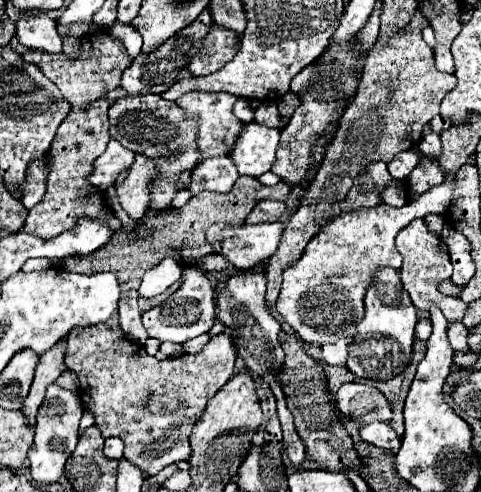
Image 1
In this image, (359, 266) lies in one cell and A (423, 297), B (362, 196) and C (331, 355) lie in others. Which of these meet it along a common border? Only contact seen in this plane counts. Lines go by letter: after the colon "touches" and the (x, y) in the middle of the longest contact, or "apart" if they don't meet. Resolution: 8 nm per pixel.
A: touches (395, 240)
B: touches (362, 207)
C: touches (335, 341)

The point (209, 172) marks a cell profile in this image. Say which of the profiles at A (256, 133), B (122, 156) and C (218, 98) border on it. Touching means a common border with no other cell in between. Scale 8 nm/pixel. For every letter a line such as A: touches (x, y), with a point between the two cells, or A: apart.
A: touches (234, 164)
B: apart
C: touches (212, 156)

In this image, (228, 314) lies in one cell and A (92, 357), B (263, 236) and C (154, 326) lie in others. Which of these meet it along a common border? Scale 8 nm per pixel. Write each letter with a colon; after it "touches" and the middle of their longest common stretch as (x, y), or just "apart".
A: touches (234, 344)
B: touches (251, 268)
C: touches (216, 303)

